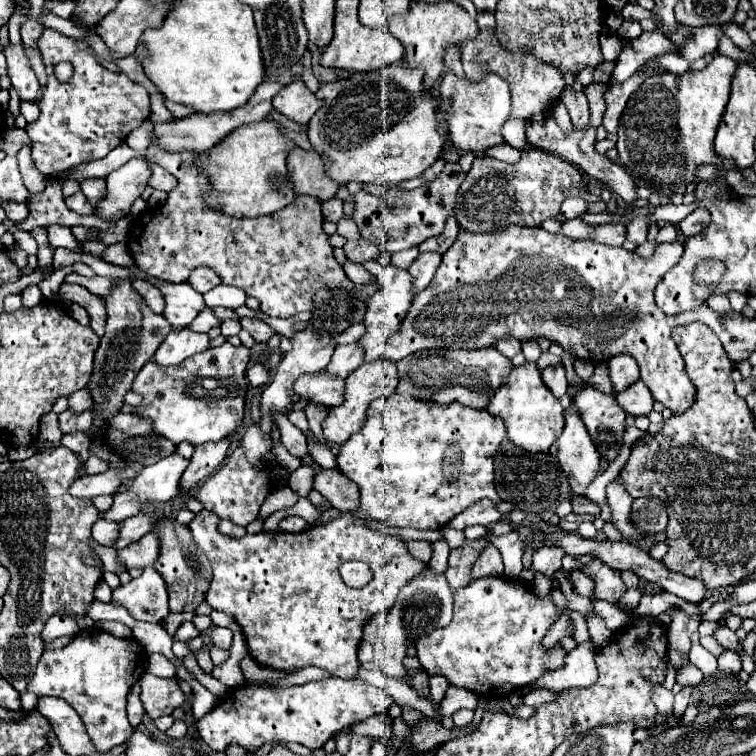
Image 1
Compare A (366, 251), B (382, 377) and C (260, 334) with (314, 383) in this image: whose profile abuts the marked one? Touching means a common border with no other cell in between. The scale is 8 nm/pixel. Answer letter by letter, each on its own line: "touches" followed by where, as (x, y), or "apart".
A: apart
B: touches (343, 396)
C: apart

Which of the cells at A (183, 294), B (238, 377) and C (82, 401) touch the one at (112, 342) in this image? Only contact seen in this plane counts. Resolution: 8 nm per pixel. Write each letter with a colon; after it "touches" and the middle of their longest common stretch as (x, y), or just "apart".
A: touches (168, 321)
B: touches (138, 372)
C: touches (90, 396)

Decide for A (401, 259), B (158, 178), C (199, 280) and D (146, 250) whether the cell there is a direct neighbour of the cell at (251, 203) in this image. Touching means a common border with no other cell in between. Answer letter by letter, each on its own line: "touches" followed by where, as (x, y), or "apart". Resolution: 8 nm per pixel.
A: apart
B: apart
C: apart
D: touches (224, 211)

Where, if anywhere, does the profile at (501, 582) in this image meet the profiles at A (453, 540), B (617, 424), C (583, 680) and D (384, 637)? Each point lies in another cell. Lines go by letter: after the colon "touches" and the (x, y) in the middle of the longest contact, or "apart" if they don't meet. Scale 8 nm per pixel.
A: apart
B: apart
C: touches (551, 669)
D: touches (445, 625)

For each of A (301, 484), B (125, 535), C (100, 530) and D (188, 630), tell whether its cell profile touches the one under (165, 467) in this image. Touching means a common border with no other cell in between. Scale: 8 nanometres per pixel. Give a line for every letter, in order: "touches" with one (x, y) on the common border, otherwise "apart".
A: apart
B: touches (133, 515)
C: touches (110, 519)
D: apart

